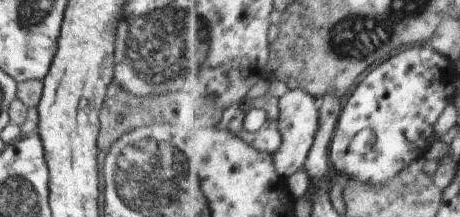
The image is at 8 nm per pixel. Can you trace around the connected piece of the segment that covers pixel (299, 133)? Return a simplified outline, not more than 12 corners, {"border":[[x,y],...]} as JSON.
{"border":[[303,88],[280,99],[284,142],[275,154],[286,180],[305,169],[321,121]]}

